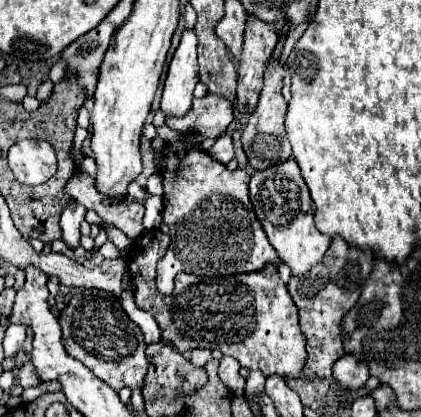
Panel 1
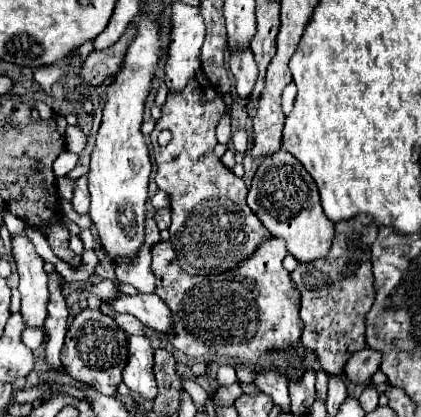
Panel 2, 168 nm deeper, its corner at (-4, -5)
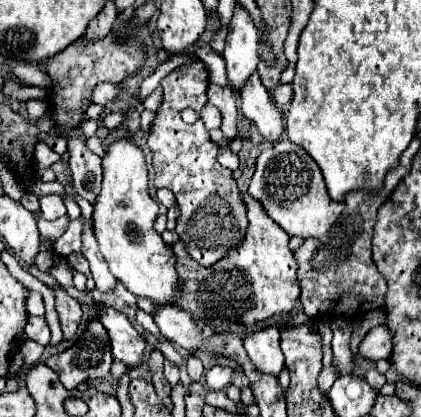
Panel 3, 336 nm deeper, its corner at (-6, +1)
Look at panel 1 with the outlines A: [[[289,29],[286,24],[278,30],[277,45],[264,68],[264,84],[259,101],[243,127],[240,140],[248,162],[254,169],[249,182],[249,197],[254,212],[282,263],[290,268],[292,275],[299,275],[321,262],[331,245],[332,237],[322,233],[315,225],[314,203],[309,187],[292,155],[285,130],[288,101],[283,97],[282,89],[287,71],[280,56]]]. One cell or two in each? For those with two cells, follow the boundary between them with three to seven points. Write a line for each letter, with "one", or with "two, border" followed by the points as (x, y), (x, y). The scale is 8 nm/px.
A: two, border (291, 155), (282, 161), (254, 171)

